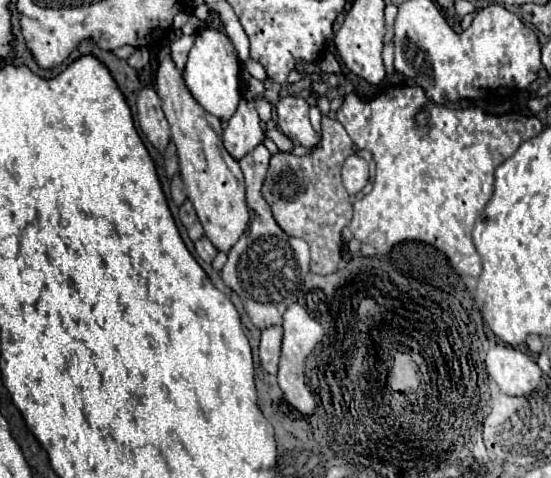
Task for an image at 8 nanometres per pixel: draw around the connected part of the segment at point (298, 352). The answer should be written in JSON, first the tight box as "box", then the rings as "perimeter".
{"box":[277,304,326,416],"perimeter":[[[291,304],[291,306],[287,308],[287,312],[285,312],[285,316],[283,316],[283,330],[285,330],[285,334],[283,334],[281,362],[279,362],[279,374],[277,374],[279,386],[281,386],[281,390],[283,390],[285,400],[287,400],[293,408],[297,408],[303,416],[309,416],[309,414],[315,410],[317,402],[315,402],[313,392],[311,392],[309,386],[305,384],[305,374],[303,374],[303,370],[305,370],[305,358],[313,352],[313,348],[315,348],[319,342],[324,340],[326,333],[323,326],[321,326],[317,320],[313,320],[313,318],[307,314],[307,310],[305,310],[303,306],[299,306],[299,304]]]}

